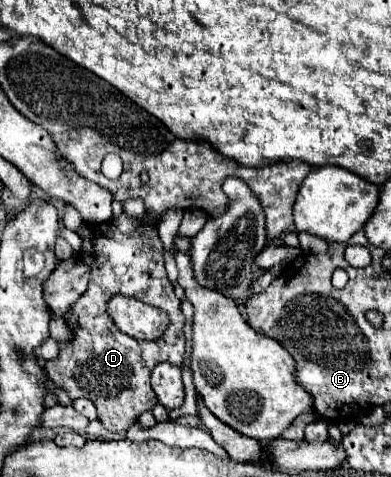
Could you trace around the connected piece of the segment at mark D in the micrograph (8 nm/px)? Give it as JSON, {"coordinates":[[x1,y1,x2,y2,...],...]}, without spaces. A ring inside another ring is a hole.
{"coordinates":[[124,213,118,219,110,219,96,225,82,225,78,229,82,239,80,259,90,265,90,285,86,293,74,303,68,327,74,339,60,343,60,355,54,361,46,361,46,373,54,385,66,389,70,399,86,397,98,409,98,419,110,431,126,431,138,423,142,411,152,409,158,401,150,387,150,371,166,361,180,365,184,359,184,315,180,299,174,295,174,287,168,281,162,257,162,241,158,231,150,225,138,227,138,221,128,219],[114,295,130,295,148,305,164,309,170,325,166,335,158,341,134,341,128,335,120,335,116,325,106,315,106,301]]}

